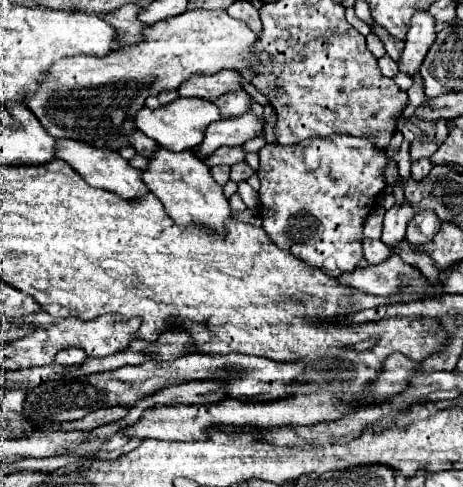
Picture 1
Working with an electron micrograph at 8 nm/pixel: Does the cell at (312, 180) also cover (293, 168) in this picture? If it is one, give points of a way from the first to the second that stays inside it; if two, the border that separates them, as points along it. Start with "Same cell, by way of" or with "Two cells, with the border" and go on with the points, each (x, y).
Same cell, by way of (300, 180)

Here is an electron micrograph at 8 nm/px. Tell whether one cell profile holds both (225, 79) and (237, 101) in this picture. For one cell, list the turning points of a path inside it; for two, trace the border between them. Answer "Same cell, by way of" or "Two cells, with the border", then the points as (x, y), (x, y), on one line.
Two cells, with the border (213, 102), (214, 100), (216, 100), (216, 98), (219, 98), (224, 94), (235, 92), (236, 90), (241, 89)

